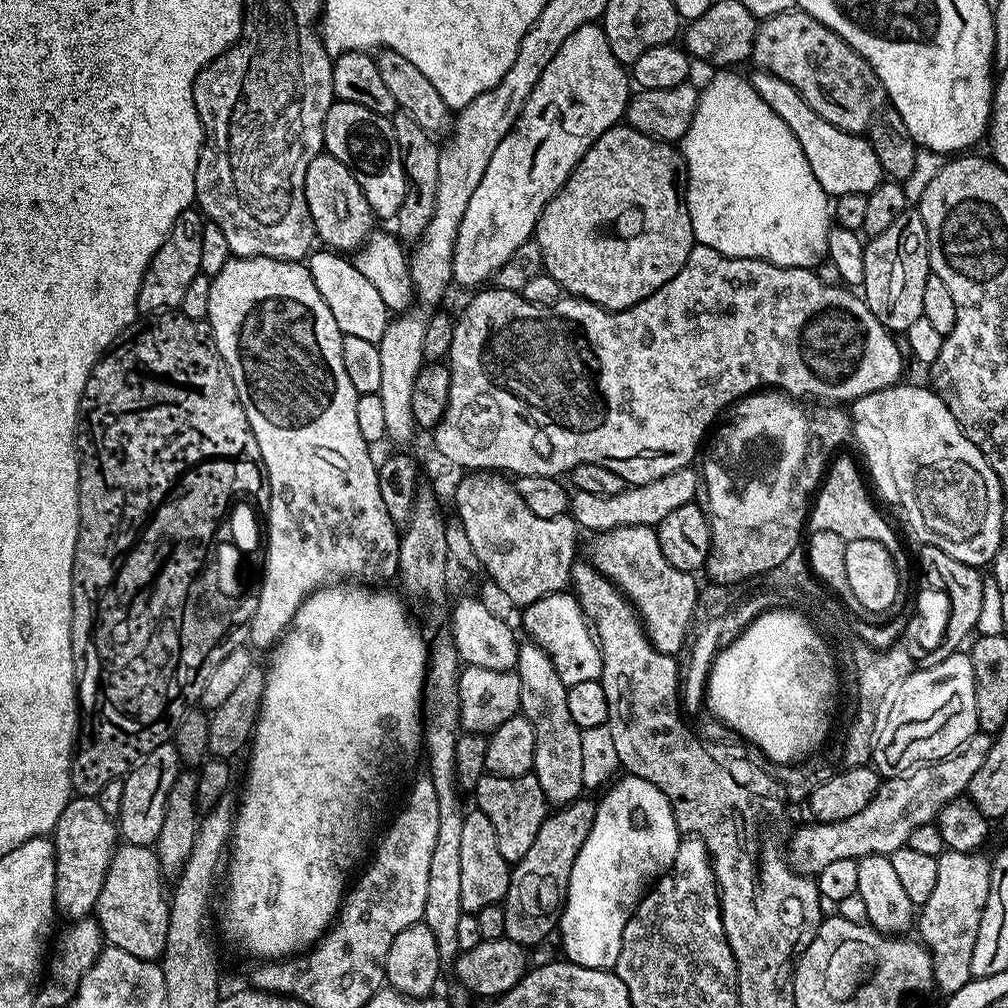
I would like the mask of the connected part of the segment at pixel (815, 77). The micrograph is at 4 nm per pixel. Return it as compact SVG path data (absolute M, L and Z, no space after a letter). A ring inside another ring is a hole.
M793 10L761 19L754 38L751 59L756 60L757 69L782 78L782 82L790 82L790 86L794 86L794 90L798 90L801 98L818 115L826 118L826 122L842 129L843 132L867 133L876 113L885 107L884 87L876 71L866 62L866 58L859 56L841 36L834 34L834 30L830 30L825 24L818 22L808 12Z

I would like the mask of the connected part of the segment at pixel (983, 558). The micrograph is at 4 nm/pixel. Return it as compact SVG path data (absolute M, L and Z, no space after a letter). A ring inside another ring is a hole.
M897 382L891 388L883 388L877 392L866 394L862 398L851 401L850 419L851 435L856 436L856 444L864 455L867 475L872 475L871 483L876 483L875 491L880 491L879 499L888 504L900 503L900 512L904 515L904 524L920 539L921 545L938 546L950 558L958 562L966 562L971 568L983 569L996 559L996 551L1006 538L1004 532L1004 500L1006 494L1000 489L1000 479L990 462L966 438L962 426L950 414L946 402L931 387L919 388L916 384ZM956 472L956 496L960 496L960 512L956 512L956 520L952 520L952 512L948 512L948 476Z

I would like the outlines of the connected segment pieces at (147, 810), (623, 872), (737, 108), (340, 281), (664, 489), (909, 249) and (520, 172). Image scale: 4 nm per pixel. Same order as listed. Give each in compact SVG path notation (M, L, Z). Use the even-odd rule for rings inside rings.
M175 743L158 746L149 756L144 757L127 776L123 777L122 810L118 817L118 832L127 843L155 845L162 830L162 818L166 814L166 794L174 786L174 778L182 771L180 755Z
M624 774L604 794L596 804L594 826L590 826L590 834L586 834L586 842L582 842L582 850L578 850L574 870L570 870L570 882L560 915L558 937L560 936L560 944L564 947L563 959L569 960L571 964L583 968L612 970L618 962L618 950L622 950L622 930L626 930L626 922L630 922L634 910L644 899L650 885L672 867L682 833L676 826L666 794L662 794L658 786L637 776Z
M720 70L716 77L709 82L705 88L699 89L700 97L698 98L698 106L694 110L694 118L690 122L690 130L686 130L682 141L682 155L684 157L684 171L686 173L686 191L684 193L684 202L688 206L690 214L690 226L692 227L692 239L696 244L702 246L710 246L710 250L718 250L718 254L729 256L730 258L746 258L747 260L765 260L771 264L777 264L783 268L810 268L819 269L820 263L825 263L828 254L828 229L830 227L830 198L822 190L822 186L818 186L818 178L814 178L814 170L810 170L810 162L806 162L806 154L802 154L802 146L798 146L798 138L794 138L794 130L790 130L790 126L786 126L786 122L782 122L782 118L778 118L778 114L774 114L774 110L770 110L770 106L766 102L762 102L762 94L758 94L758 90L754 90L751 79L747 75L739 76L736 70Z
M335 250L313 251L307 257L306 263L314 278L314 286L318 286L318 294L330 306L330 314L334 314L334 322L338 322L344 336L363 338L366 342L379 344L382 334L386 334L386 326L390 319L390 311L377 287L357 270L353 261L347 255Z
M693 467L679 468L662 478L655 479L654 482L625 487L623 492L616 495L604 496L588 494L586 491L575 491L570 498L570 514L573 520L581 529L588 529L589 532L607 532L610 529L621 528L626 525L650 525L655 526L662 518L670 514L671 510L676 510L682 505L691 503L695 498L696 490L700 488L699 473Z
M909 210L898 214L898 218L887 230L882 230L882 234L871 237L864 246L864 261L866 262L866 274L862 285L864 303L874 314L874 318L878 318L878 322L882 322L882 326L889 332L907 333L908 328L914 326L914 322L918 322L918 318L924 315L922 293L926 290L926 278L930 275L926 226L922 222L920 211Z
M599 23L583 24L581 28L574 30L574 34L570 34L570 38L566 38L566 42L562 42L562 50L558 50L558 54L554 54L554 62L550 62L550 66L546 66L546 70L542 70L542 78L534 86L522 114L516 119L516 127L508 131L506 138L502 138L498 150L494 150L494 158L490 158L490 166L486 166L486 174L482 174L482 182L478 182L478 190L474 190L473 196L470 197L470 206L466 206L462 226L458 226L458 238L452 259L452 279L457 285L459 283L480 284L476 286L487 285L495 277L496 271L510 258L510 254L514 254L514 250L518 250L518 246L522 246L522 242L533 239L536 223L540 221L545 206L560 193L560 187L567 182L577 164L590 150L590 146L594 146L594 142L602 134L606 134L606 130L617 127L625 119L630 99L628 84L630 88L629 73L626 71L625 65L620 64L618 58L614 58L610 46L606 42L604 29Z

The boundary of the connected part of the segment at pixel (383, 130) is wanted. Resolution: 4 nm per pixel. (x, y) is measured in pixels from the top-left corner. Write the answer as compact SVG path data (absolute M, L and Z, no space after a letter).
M336 100L330 110L326 110L324 148L327 155L338 158L338 162L354 174L362 194L366 194L366 202L370 202L373 217L380 219L381 216L391 221L398 214L402 198L406 198L408 179L404 177L398 142L389 117L374 114L374 110L354 102Z

